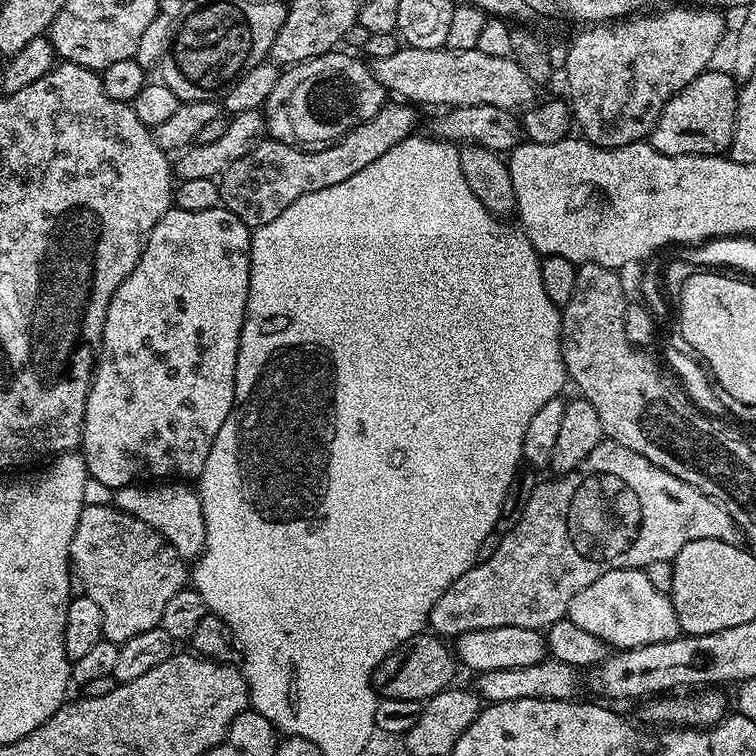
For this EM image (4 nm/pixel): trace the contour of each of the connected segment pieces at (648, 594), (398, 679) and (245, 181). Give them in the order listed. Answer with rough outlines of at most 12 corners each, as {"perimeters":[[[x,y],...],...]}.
{"perimeters":[[[616,568],[567,619],[616,650],[682,632],[671,599]],[[411,636],[372,671],[377,697],[427,702],[455,681],[453,649]],[[385,103],[315,150],[261,139],[220,173],[247,228],[338,186],[413,135]]]}

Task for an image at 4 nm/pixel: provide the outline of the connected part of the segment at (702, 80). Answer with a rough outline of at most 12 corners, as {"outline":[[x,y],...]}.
{"outline":[[702,73],[666,102],[652,147],[731,149],[738,84]]}

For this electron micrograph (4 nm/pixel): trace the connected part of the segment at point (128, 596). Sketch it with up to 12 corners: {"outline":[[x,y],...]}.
{"outline":[[115,506],[81,508],[68,551],[121,645],[157,627],[190,572]]}

